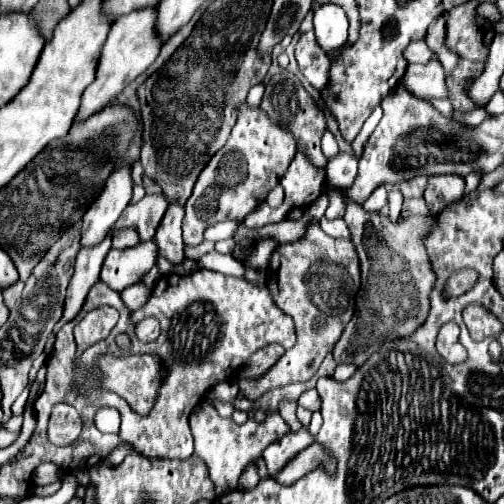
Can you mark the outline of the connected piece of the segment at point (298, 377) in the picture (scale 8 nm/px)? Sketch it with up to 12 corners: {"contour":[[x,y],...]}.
{"contour":[[311,224],[277,246],[267,270],[297,344],[251,400],[305,382],[355,312],[353,242]]}

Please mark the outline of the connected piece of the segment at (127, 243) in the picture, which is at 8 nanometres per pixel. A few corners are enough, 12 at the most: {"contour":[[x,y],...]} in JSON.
{"contour":[[133,228],[113,234],[113,248],[127,250],[139,242]]}

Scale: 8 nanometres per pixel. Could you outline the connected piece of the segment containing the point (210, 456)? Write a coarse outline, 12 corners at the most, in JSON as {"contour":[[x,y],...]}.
{"contour":[[195,406],[195,454],[219,496],[237,490],[245,466],[289,432],[275,410],[265,422],[221,418]]}

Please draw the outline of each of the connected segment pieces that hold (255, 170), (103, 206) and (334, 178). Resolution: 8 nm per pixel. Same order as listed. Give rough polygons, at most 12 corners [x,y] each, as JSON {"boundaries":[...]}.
{"boundaries":[[[243,102],[185,204],[185,246],[279,184],[291,132]],[[131,162],[83,214],[81,246],[99,244],[129,204]],[[347,152],[327,160],[327,182],[349,188],[359,158]]]}

